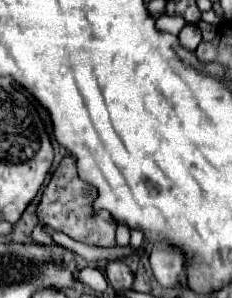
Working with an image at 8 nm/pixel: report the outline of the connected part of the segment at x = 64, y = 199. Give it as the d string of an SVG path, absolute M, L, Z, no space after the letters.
M66 154L60 162L60 166L54 170L48 186L44 188L44 194L40 198L40 204L36 208L38 220L44 226L50 226L52 230L64 232L72 240L92 244L92 246L116 246L114 232L116 232L116 222L108 212L98 212L92 214L92 200L94 200L94 188L88 186L78 178L76 172L76 162L70 154Z

